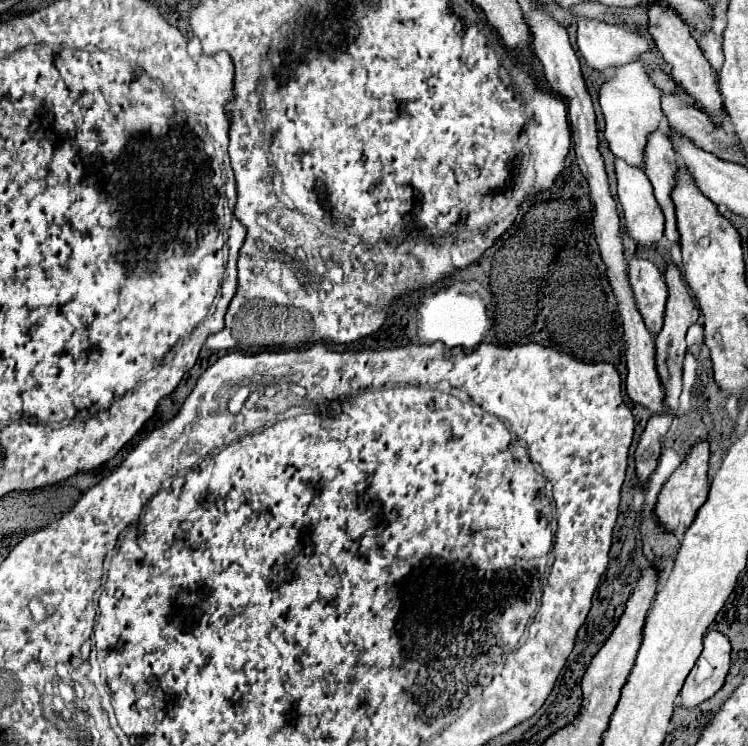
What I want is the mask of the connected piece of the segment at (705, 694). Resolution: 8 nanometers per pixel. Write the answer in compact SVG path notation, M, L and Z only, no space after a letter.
M705 634L703 652L683 684L681 706L695 708L719 692L731 666L729 654L731 644L723 634Z

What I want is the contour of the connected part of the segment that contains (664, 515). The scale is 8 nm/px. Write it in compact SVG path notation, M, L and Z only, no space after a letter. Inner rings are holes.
M699 442L691 448L691 452L687 454L687 458L679 464L679 468L669 476L669 480L665 482L657 506L655 506L655 514L657 520L667 528L667 530L675 530L679 524L689 526L691 520L695 518L695 512L701 508L701 504L707 500L707 492L709 492L709 478L707 478L707 470L709 470L709 442Z

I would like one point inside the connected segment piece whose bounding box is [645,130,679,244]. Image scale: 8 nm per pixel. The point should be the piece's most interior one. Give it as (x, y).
(661, 167)

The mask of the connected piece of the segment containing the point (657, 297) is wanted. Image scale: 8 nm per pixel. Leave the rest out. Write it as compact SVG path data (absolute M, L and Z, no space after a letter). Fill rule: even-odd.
M635 256L629 262L629 284L633 290L635 306L643 316L645 326L651 334L659 334L667 302L665 276L657 270L653 262Z

